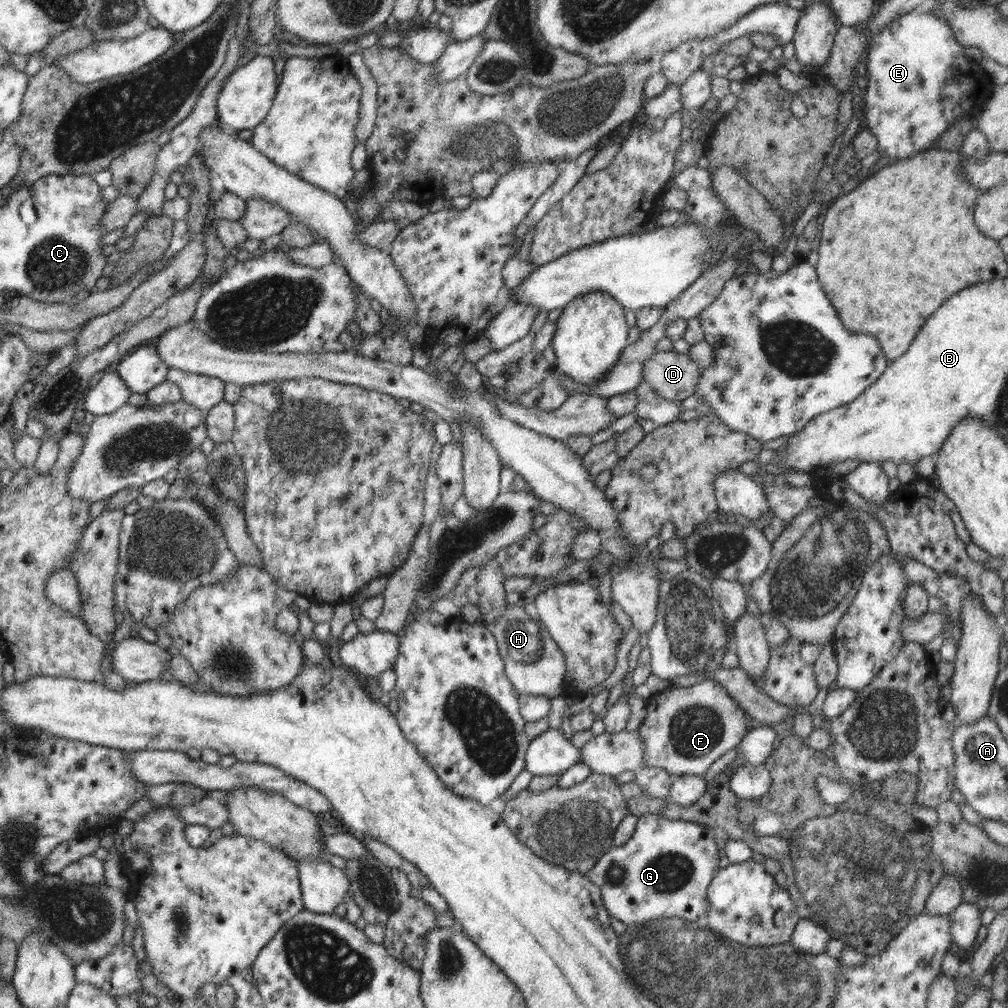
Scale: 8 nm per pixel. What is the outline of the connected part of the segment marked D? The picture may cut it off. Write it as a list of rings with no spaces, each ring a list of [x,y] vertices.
[[[655,351],[644,363],[643,381],[662,398],[682,401],[695,394],[701,373],[689,355]]]

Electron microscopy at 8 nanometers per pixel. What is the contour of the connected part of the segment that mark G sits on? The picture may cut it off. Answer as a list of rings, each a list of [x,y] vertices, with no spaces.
[[[646,813],[637,817],[632,836],[622,846],[608,849],[586,875],[601,890],[601,898],[609,914],[627,926],[642,926],[651,920],[670,917],[703,923],[709,907],[707,888],[719,869],[718,850],[713,827],[664,818],[661,813]]]

